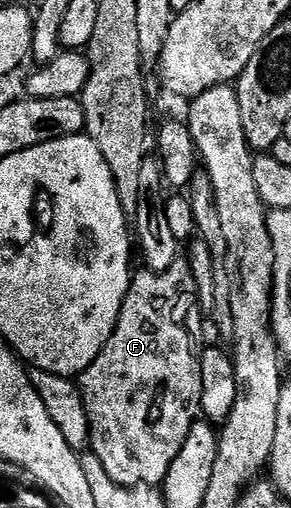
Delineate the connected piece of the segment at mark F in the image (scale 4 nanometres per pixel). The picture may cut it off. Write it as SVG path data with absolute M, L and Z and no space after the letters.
M179 258L173 263L171 270L167 270L166 272L140 271L141 272L134 271L132 273L129 289L127 290L125 301L121 307L121 313L117 319L117 325L111 334L111 338L107 342L107 346L103 346L99 358L95 358L95 362L91 362L89 369L82 372L79 377L81 397L83 398L85 409L89 415L92 455L99 458L103 470L107 470L109 477L111 477L116 484L122 484L124 488L144 488L146 486L164 485L168 471L171 470L172 463L175 462L176 456L183 450L184 443L187 442L188 435L191 434L193 424L199 420L201 396L205 392L203 390L203 374L201 373L201 353L203 351L201 324L203 321L203 313L201 311L201 304L197 300L195 274L191 272L188 259Z

